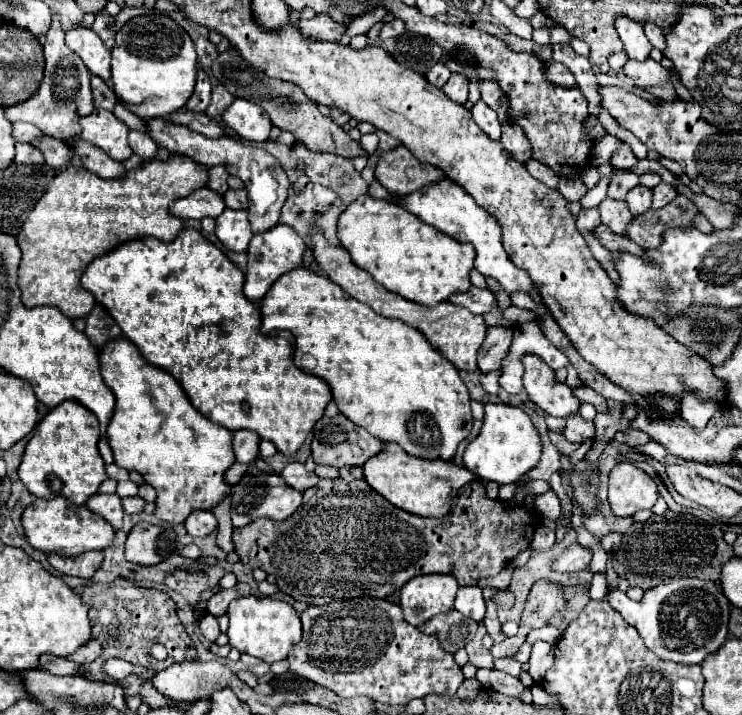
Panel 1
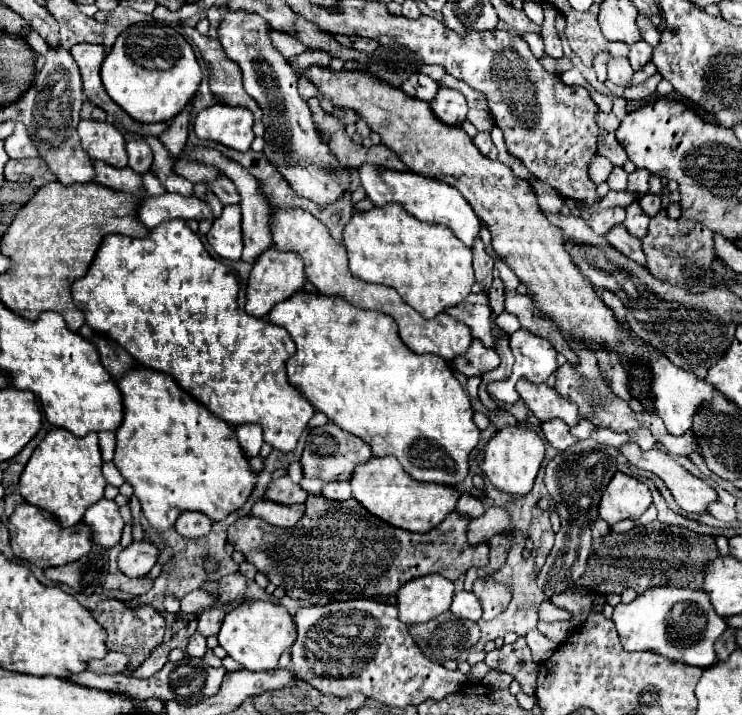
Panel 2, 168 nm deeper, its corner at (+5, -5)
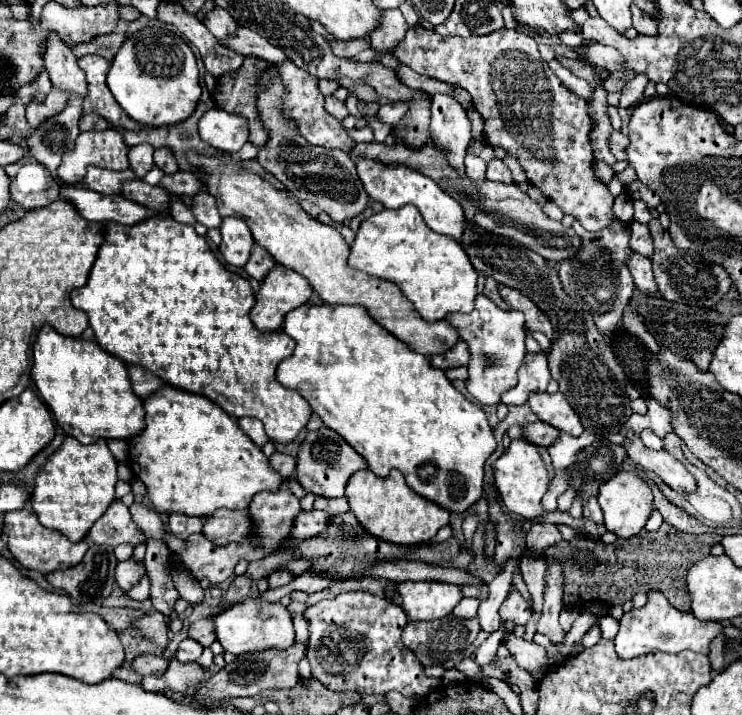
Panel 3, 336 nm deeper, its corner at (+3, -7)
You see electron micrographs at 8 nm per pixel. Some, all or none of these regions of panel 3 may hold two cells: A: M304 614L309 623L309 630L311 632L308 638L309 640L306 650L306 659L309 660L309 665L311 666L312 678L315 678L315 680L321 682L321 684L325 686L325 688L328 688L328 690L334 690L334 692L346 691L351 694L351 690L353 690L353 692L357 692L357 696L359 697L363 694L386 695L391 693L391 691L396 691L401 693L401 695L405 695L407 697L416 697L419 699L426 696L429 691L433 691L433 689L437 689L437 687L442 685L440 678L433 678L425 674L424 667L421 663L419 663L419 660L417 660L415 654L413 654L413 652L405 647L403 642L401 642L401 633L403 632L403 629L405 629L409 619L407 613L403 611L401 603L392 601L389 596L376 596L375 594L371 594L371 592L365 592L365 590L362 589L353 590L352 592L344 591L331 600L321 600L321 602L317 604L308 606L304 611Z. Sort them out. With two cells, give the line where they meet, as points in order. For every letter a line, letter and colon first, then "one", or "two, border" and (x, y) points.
A: one

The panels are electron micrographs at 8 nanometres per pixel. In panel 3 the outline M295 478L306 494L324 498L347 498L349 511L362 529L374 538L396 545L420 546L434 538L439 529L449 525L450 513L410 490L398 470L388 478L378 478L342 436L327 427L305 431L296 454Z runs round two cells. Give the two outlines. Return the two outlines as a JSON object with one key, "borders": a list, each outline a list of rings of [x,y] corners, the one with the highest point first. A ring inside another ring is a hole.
{"borders":[[[[321,427],[319,430],[304,432],[304,439],[296,454],[295,478],[306,494],[324,498],[344,497],[347,481],[352,474],[366,469],[368,467],[363,456],[355,452],[355,449],[349,446],[345,439],[334,430]]],[[[368,469],[355,472],[347,481],[344,498],[347,498],[349,511],[357,518],[356,522],[360,523],[367,534],[400,546],[420,546],[434,538],[439,529],[449,525],[450,521],[448,510],[410,490],[398,470],[392,470],[385,479],[378,478]]]]}

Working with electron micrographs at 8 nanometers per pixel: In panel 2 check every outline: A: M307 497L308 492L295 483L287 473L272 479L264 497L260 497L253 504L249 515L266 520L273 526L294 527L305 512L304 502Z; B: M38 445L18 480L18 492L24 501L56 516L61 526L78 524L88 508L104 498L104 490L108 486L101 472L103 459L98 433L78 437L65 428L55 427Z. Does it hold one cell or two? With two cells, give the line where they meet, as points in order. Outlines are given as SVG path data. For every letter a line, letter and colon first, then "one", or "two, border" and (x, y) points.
A: two, border (264, 497), (279, 503), (303, 504)
B: one

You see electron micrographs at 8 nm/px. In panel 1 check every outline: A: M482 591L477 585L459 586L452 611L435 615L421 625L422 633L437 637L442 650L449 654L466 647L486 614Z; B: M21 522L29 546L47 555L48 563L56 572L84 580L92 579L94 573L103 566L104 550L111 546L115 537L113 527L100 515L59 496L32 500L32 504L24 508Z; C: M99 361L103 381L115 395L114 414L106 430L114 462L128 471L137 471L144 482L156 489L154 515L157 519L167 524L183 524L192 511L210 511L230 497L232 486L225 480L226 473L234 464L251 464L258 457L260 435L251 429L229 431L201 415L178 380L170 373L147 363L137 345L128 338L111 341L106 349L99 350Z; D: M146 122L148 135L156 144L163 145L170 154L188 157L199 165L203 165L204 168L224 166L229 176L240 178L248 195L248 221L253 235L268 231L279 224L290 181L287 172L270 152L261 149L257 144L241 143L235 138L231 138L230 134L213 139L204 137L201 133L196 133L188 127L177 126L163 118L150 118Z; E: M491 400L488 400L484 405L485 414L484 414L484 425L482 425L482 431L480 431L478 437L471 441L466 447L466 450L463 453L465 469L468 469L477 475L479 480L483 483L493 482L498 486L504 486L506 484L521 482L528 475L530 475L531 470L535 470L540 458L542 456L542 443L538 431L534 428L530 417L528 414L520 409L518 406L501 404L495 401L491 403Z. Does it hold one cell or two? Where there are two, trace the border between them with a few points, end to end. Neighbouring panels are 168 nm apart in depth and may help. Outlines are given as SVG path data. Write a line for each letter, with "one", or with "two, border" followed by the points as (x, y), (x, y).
A: two, border (454, 607), (461, 614), (472, 618), (478, 623)
B: two, border (103, 550), (88, 550), (69, 556), (60, 556), (55, 553), (47, 555)
C: two, border (233, 432), (231, 444), (235, 463)
D: one
E: one

